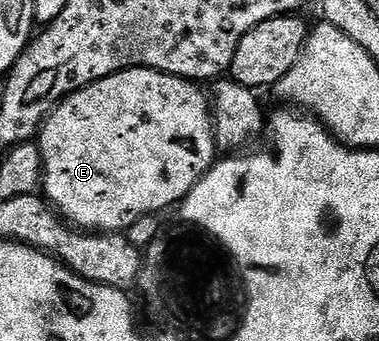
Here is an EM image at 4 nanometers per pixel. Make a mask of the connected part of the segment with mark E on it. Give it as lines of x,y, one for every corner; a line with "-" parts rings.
124,69
121,73
110,75
101,81
95,81
65,97
47,117
44,118
38,134
40,154
44,160
42,193
53,209
73,226
85,231
102,233
119,233
127,231
139,217
150,217
163,214
163,209
171,205
179,206
190,190
199,183
212,168
218,157
216,147
216,131
212,119
209,98
199,84
187,81
185,77
176,77
173,73
160,73
156,69

